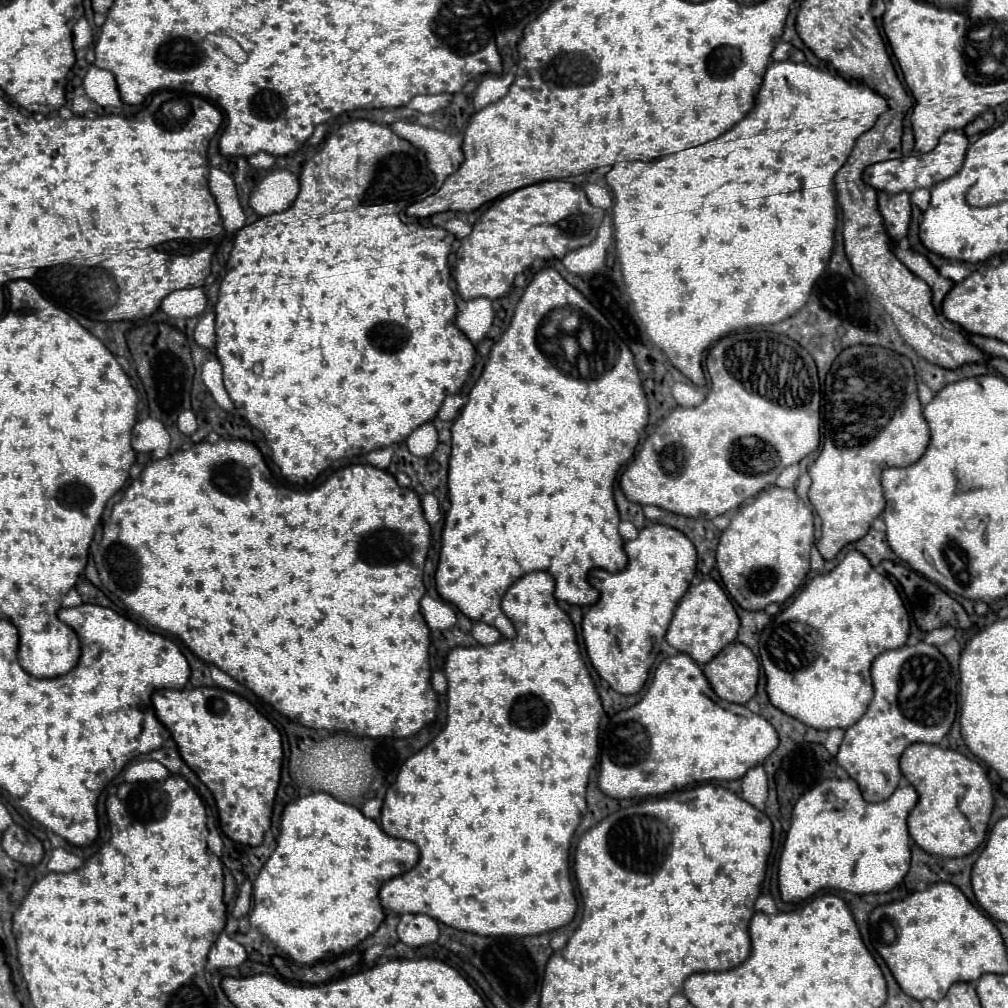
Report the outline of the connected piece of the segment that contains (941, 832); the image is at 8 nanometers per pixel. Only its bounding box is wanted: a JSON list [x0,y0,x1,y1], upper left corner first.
[900,744,994,858]

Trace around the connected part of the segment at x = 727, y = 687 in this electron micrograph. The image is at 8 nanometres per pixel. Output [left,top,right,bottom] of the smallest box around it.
[704,642,760,704]

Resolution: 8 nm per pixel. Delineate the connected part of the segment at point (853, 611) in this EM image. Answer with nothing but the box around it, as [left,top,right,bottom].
[760,552,908,730]

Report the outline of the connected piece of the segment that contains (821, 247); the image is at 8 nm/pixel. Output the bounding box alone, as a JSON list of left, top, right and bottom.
[606,62,888,386]

